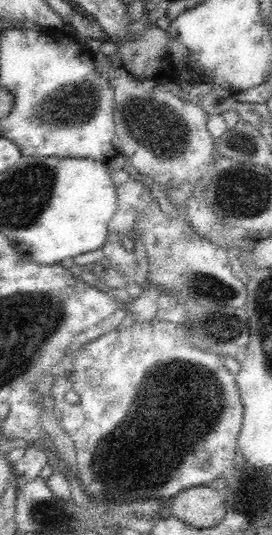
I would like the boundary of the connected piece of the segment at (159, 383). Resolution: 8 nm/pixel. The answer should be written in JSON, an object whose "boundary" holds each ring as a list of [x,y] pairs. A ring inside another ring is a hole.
{"boundary":[[[149,320],[149,321],[133,321],[129,325],[122,325],[119,328],[112,329],[92,340],[87,342],[82,348],[72,353],[72,375],[75,376],[73,382],[65,380],[59,375],[53,376],[53,386],[48,395],[52,398],[54,405],[54,417],[60,422],[66,435],[74,442],[77,453],[77,463],[73,474],[78,480],[82,491],[88,494],[96,504],[102,502],[106,504],[108,500],[118,500],[118,504],[124,502],[146,502],[148,498],[170,498],[176,497],[188,488],[194,486],[210,486],[215,487],[216,478],[224,472],[224,468],[230,466],[234,461],[234,456],[237,454],[237,441],[241,432],[241,424],[243,423],[244,406],[240,402],[239,388],[234,380],[231,372],[226,370],[222,358],[218,354],[212,352],[204,352],[204,350],[196,350],[192,348],[189,342],[182,340],[182,336],[178,336],[178,330],[172,322],[166,320]],[[74,390],[78,395],[78,402],[70,404],[66,402],[66,393]]]}

